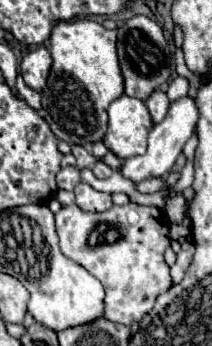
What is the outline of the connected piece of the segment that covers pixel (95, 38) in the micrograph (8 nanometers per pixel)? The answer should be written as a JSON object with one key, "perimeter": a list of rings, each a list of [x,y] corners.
{"perimeter":[[[61,21],[53,27],[49,39],[53,65],[37,113],[49,123],[57,139],[69,145],[89,145],[105,139],[107,107],[125,93],[115,43],[117,29],[105,29],[97,21]]]}

